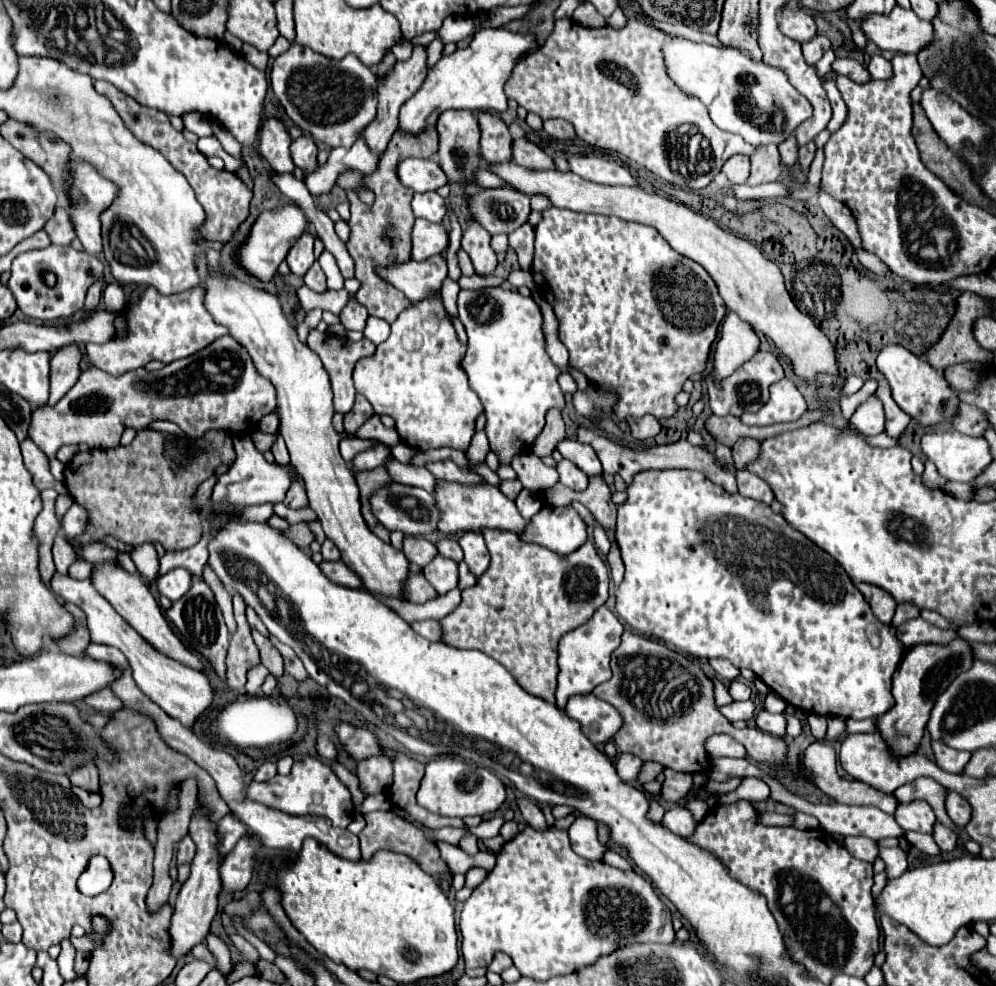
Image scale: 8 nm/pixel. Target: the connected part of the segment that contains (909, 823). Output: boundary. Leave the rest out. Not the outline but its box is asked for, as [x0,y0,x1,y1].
[894,802,936,834]

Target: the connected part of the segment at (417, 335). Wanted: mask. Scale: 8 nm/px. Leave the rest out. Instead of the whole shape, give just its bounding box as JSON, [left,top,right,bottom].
[354,292,484,450]

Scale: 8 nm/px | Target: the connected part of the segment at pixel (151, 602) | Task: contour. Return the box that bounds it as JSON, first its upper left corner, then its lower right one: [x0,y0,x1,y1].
[92,562,206,672]

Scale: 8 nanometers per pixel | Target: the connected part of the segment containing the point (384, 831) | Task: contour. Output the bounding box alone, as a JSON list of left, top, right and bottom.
[360,812,450,876]

